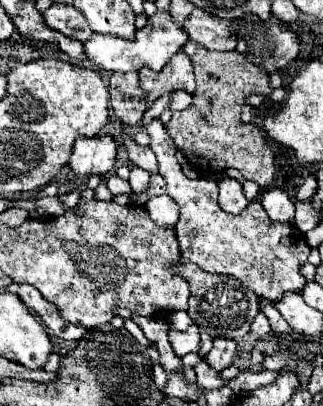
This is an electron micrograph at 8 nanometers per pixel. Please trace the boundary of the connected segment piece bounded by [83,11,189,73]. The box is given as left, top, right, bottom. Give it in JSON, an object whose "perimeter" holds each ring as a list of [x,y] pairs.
{"perimeter":[[[157,11],[153,17],[147,19],[147,25],[137,31],[135,41],[121,41],[121,37],[111,37],[111,35],[97,35],[83,43],[87,59],[105,67],[107,71],[139,71],[139,69],[151,69],[151,71],[161,71],[167,61],[189,41],[189,35],[183,25],[177,25],[171,17],[169,11]]]}

